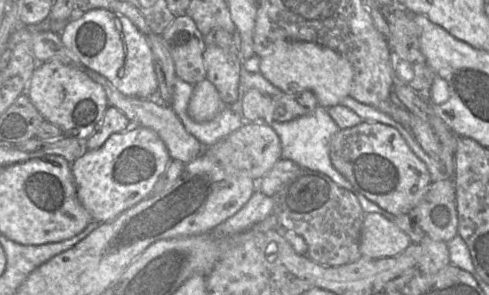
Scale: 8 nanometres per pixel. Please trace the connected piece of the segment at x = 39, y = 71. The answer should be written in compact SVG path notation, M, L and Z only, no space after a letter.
M57 60L38 63L27 86L26 95L45 121L59 127L65 137L87 140L100 127L110 106L104 88L81 68Z

